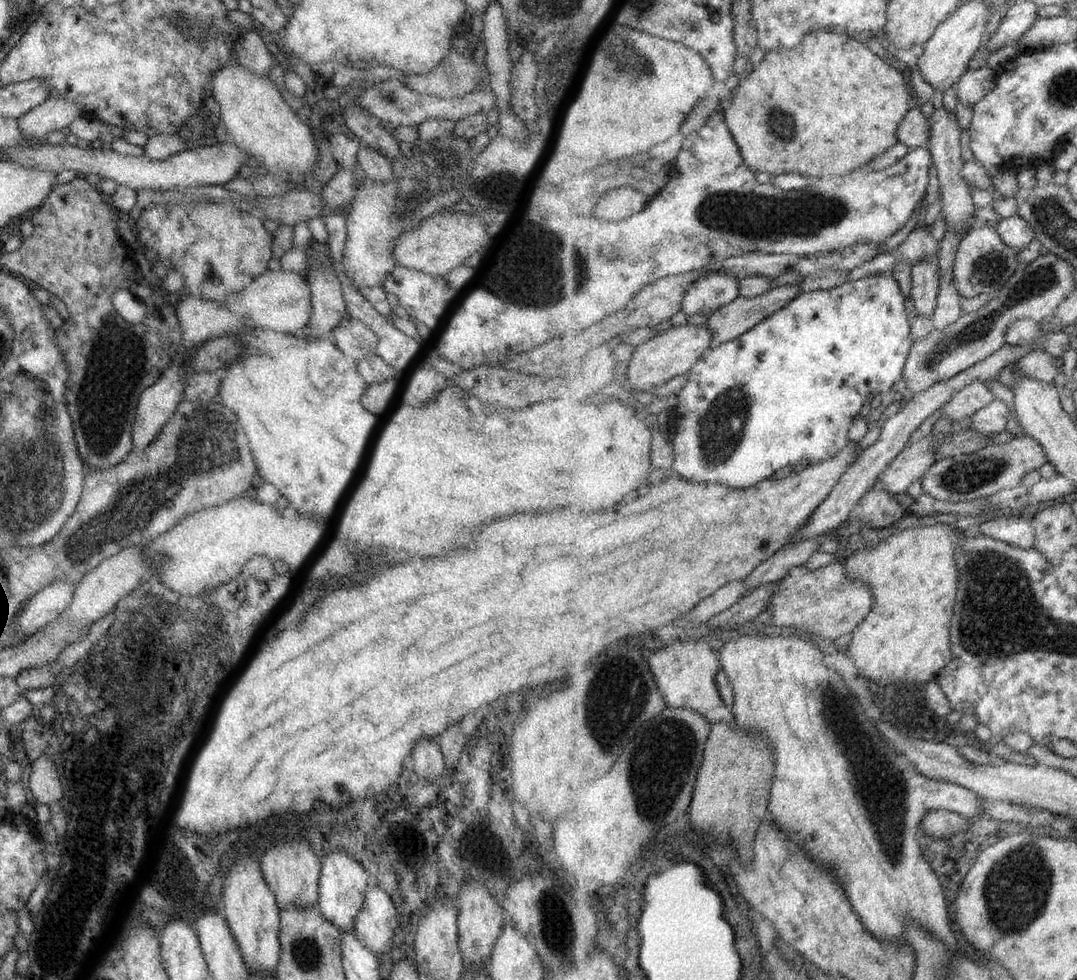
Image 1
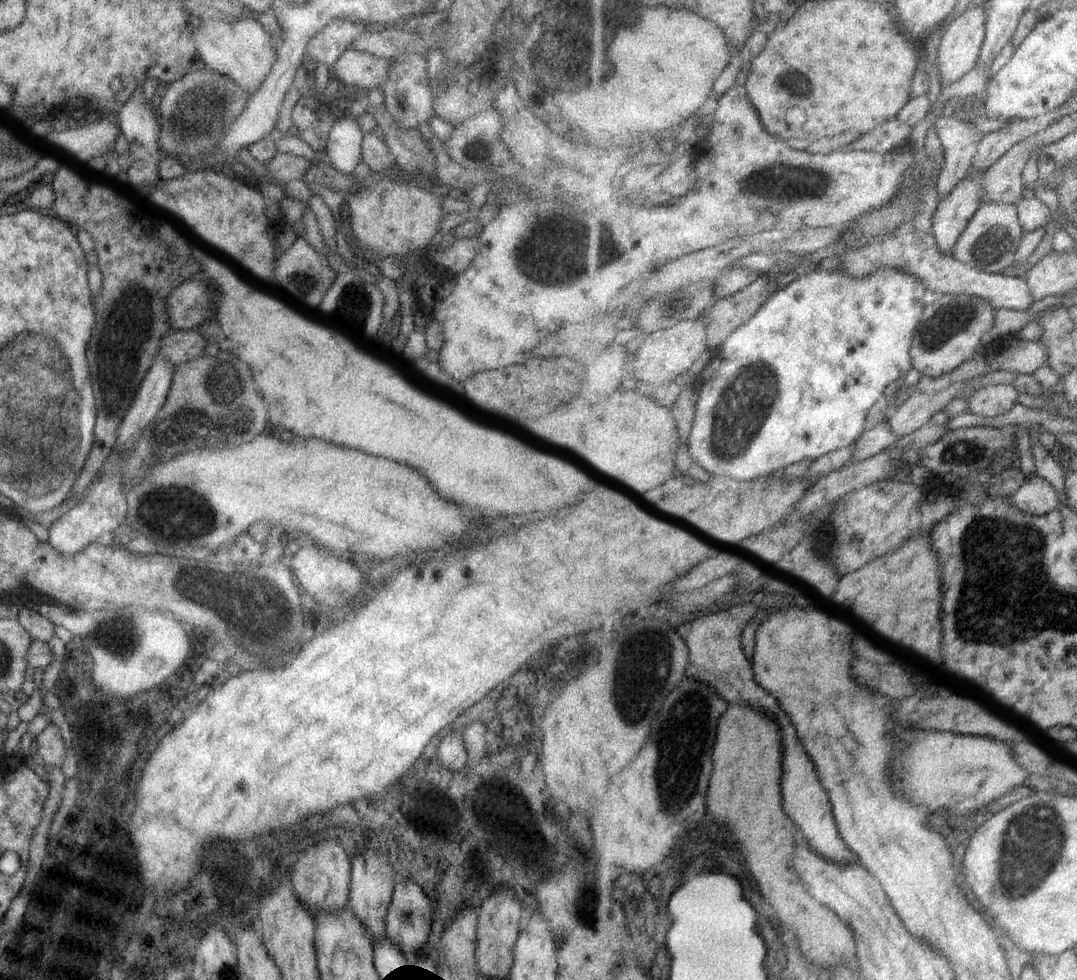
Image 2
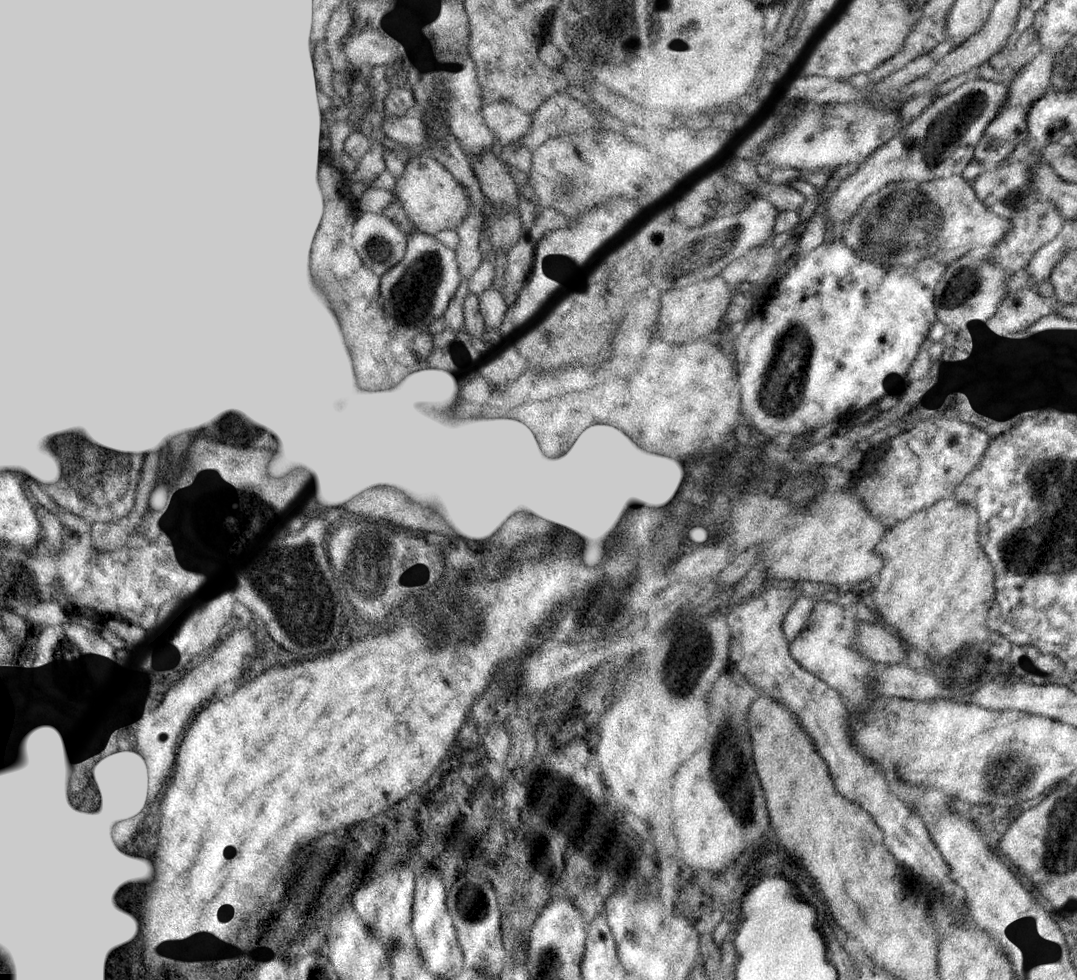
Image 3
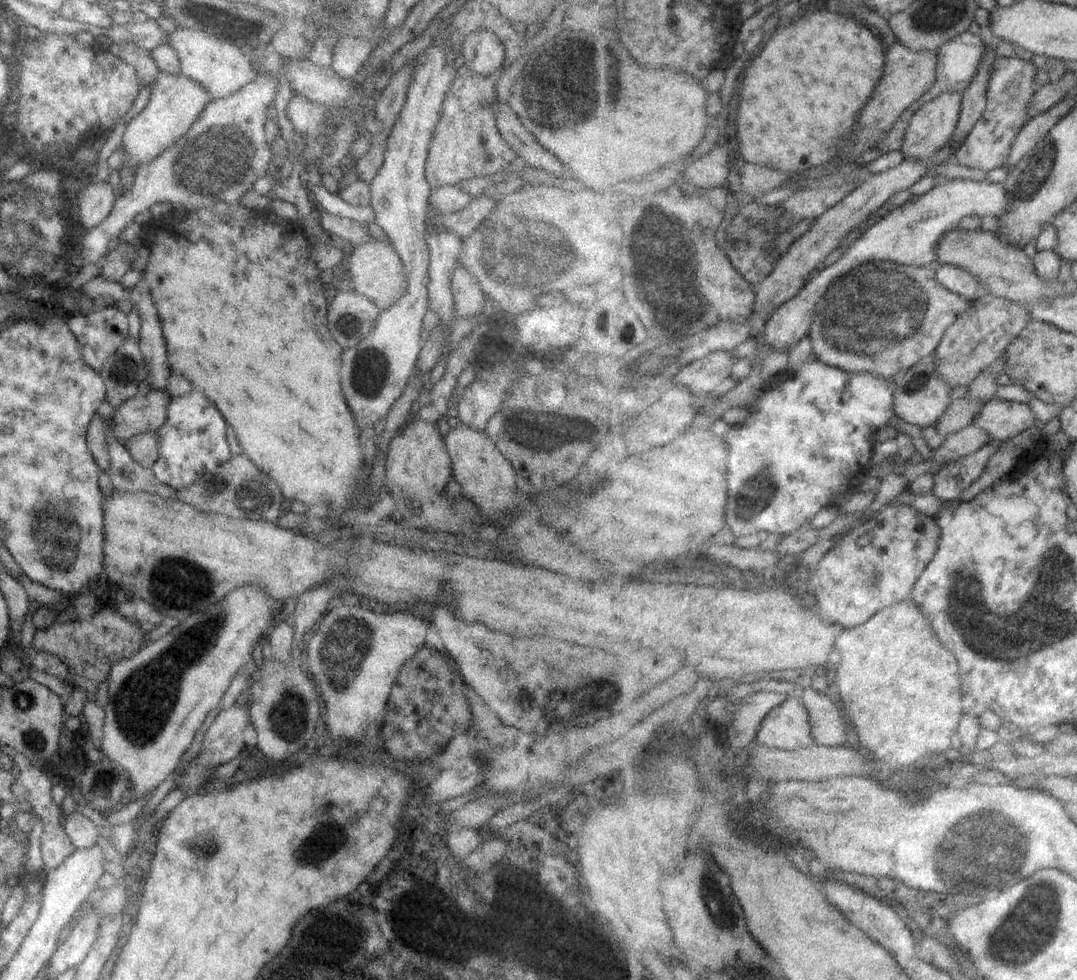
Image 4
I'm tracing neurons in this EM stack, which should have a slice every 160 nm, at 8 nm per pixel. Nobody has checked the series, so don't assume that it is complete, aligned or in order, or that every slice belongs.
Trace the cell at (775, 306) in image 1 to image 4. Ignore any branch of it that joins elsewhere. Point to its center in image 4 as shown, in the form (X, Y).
(702, 377)

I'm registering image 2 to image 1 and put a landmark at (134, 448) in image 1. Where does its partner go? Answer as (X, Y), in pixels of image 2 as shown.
(145, 398)

